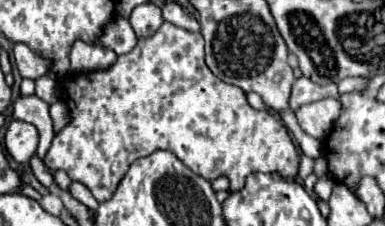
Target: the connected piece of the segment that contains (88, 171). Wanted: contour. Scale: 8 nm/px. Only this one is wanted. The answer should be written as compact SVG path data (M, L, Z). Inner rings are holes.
M162 22L152 36L138 38L134 50L118 56L110 68L70 74L58 80L58 86L62 100L68 104L70 122L54 134L44 164L52 172L64 170L70 180L84 184L98 202L112 198L136 158L144 158L156 150L170 150L194 174L200 174L208 182L226 176L230 180L230 192L242 190L248 174L256 172L274 172L288 180L298 176L300 156L286 126L280 120L276 122L270 112L254 110L240 88L220 82L204 62L204 38L170 22Z

